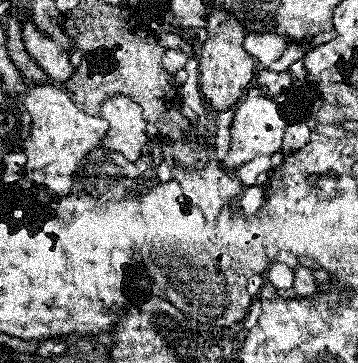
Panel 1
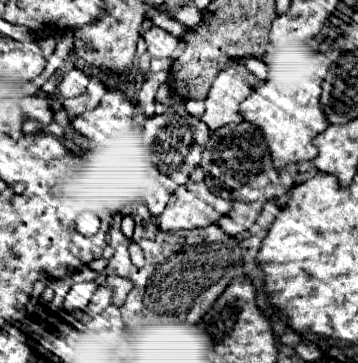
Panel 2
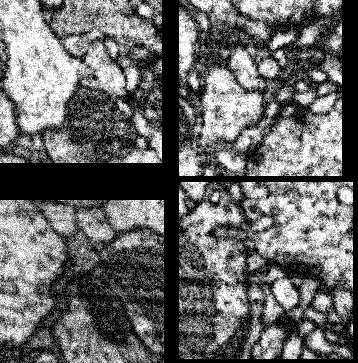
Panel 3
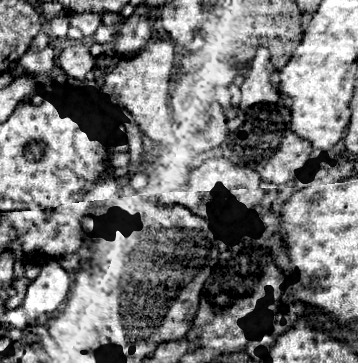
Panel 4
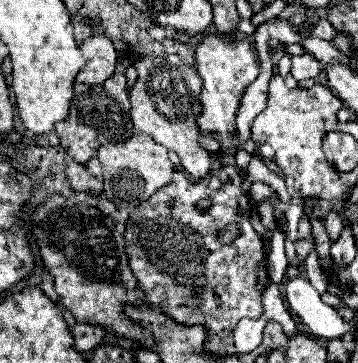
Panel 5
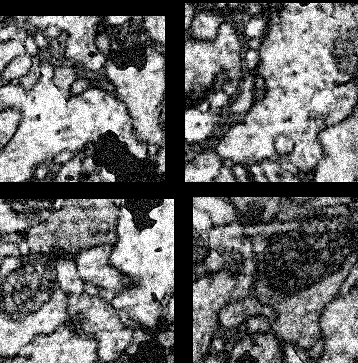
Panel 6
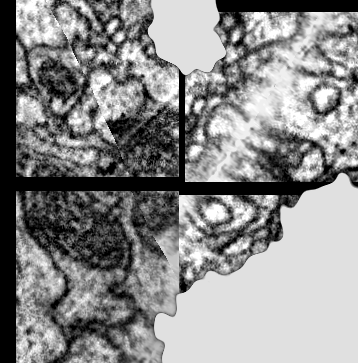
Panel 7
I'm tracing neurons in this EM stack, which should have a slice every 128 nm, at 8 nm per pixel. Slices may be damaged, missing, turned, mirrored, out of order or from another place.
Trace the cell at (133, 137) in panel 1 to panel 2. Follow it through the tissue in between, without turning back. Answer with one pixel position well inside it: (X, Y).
(221, 103)

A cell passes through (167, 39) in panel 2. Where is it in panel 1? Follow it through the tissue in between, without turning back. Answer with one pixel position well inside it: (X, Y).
(174, 60)

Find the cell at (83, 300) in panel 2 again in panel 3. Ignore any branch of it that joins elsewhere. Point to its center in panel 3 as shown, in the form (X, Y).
(287, 296)

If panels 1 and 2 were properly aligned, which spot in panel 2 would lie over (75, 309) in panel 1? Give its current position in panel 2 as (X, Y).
(303, 318)

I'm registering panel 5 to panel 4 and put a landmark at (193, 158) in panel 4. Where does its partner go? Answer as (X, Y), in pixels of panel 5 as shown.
(171, 153)

